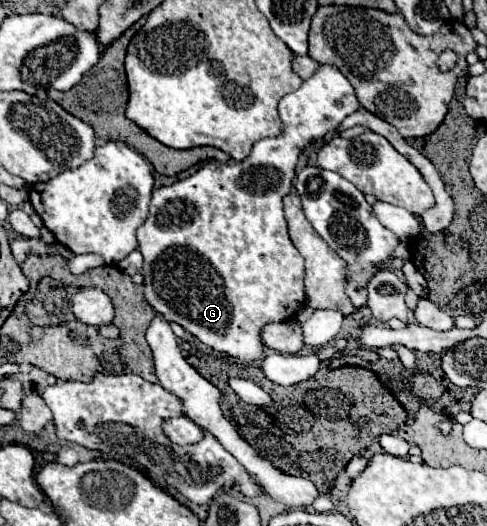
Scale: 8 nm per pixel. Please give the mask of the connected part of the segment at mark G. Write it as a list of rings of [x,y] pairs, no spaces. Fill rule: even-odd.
[[[319,66],[299,90],[281,98],[279,118],[283,130],[277,138],[259,140],[251,154],[239,164],[209,162],[189,178],[153,190],[149,216],[137,230],[137,240],[145,260],[141,270],[145,278],[145,302],[155,314],[161,314],[167,322],[177,322],[205,346],[227,354],[241,364],[261,358],[265,352],[261,328],[295,318],[299,308],[307,302],[303,284],[305,260],[287,234],[281,200],[289,194],[301,148],[337,128],[339,122],[357,108],[359,102],[349,80],[333,66]]]

